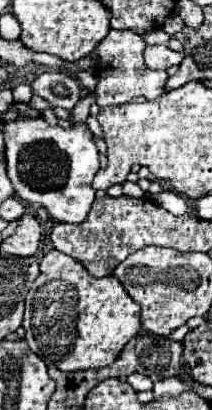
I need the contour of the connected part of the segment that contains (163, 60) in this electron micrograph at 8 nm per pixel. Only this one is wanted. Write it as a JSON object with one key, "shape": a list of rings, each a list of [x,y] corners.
{"shape":[[[166,44],[162,46],[146,46],[144,50],[144,62],[150,70],[166,70],[170,66],[178,66],[182,62],[184,54],[170,50]]]}

